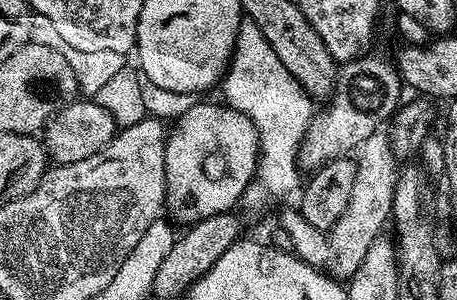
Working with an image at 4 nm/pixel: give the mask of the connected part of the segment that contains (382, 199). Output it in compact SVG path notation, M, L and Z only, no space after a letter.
M377 129L371 136L367 136L367 140L362 142L355 154L357 167L355 168L355 188L351 188L351 200L347 200L347 208L343 212L343 216L339 216L339 220L327 232L329 243L331 244L331 252L333 253L333 261L331 270L338 279L347 280L355 272L355 268L359 268L359 264L363 260L363 256L367 256L367 248L371 248L371 244L375 239L382 237L381 230L390 225L393 216L393 197L395 196L395 184L399 173L399 161L393 156L394 143L391 141L390 135L384 129Z

